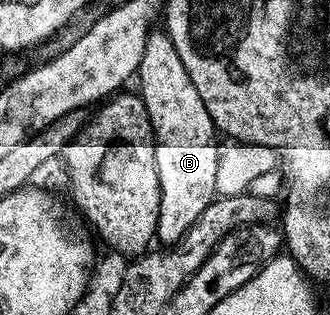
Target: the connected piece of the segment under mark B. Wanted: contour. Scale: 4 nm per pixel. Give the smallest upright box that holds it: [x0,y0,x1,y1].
[137,31,220,247]

